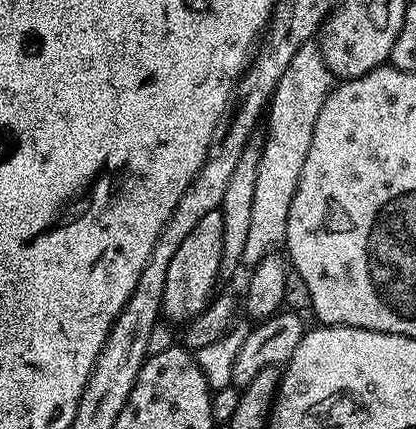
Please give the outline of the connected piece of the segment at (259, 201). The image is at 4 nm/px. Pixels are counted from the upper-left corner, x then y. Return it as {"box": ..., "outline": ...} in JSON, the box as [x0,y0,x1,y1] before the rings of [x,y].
{"box":[244,41,334,265],"outline":[[[309,41],[294,53],[294,58],[282,73],[282,81],[278,81],[278,89],[274,89],[272,102],[268,104],[266,123],[268,131],[264,135],[264,152],[258,165],[258,181],[254,185],[254,210],[250,217],[250,234],[246,237],[244,263],[255,265],[261,263],[267,255],[277,250],[286,237],[286,225],[290,217],[290,201],[294,201],[294,193],[298,189],[298,181],[302,177],[302,165],[306,165],[306,153],[310,153],[310,143],[314,141],[314,127],[318,125],[318,115],[322,113],[322,105],[334,86],[334,77],[326,65],[320,52],[320,44]]]}

